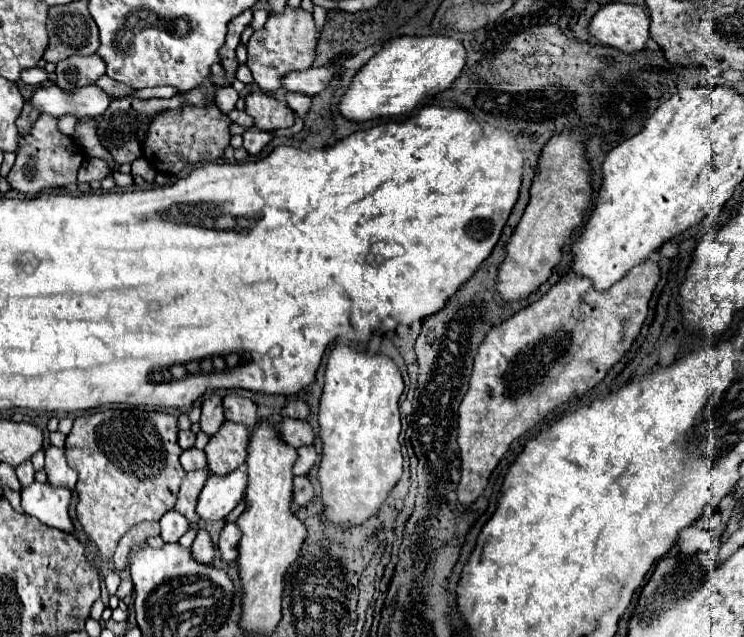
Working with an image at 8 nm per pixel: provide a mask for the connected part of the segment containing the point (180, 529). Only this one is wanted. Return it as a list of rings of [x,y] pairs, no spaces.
[[[171,509],[161,517],[161,539],[167,543],[177,543],[181,539],[181,535],[187,533],[189,529],[189,521],[185,515],[181,515],[179,511]]]

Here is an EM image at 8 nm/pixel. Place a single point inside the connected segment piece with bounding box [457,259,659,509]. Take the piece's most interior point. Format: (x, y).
(524, 369)

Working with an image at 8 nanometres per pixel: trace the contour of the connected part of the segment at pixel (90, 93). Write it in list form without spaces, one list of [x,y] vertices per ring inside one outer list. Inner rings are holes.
[[[87,85],[75,91],[73,95],[59,91],[59,87],[39,87],[35,95],[31,97],[33,107],[39,107],[41,113],[49,113],[53,117],[61,115],[87,115],[87,117],[99,117],[109,107],[111,97],[97,85]]]

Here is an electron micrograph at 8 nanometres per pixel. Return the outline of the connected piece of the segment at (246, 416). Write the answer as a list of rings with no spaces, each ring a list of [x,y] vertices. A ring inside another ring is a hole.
[[[229,393],[223,397],[223,407],[225,407],[225,419],[227,421],[243,423],[247,427],[257,423],[257,405],[251,399]],[[227,411],[229,411],[229,417],[227,417]]]

